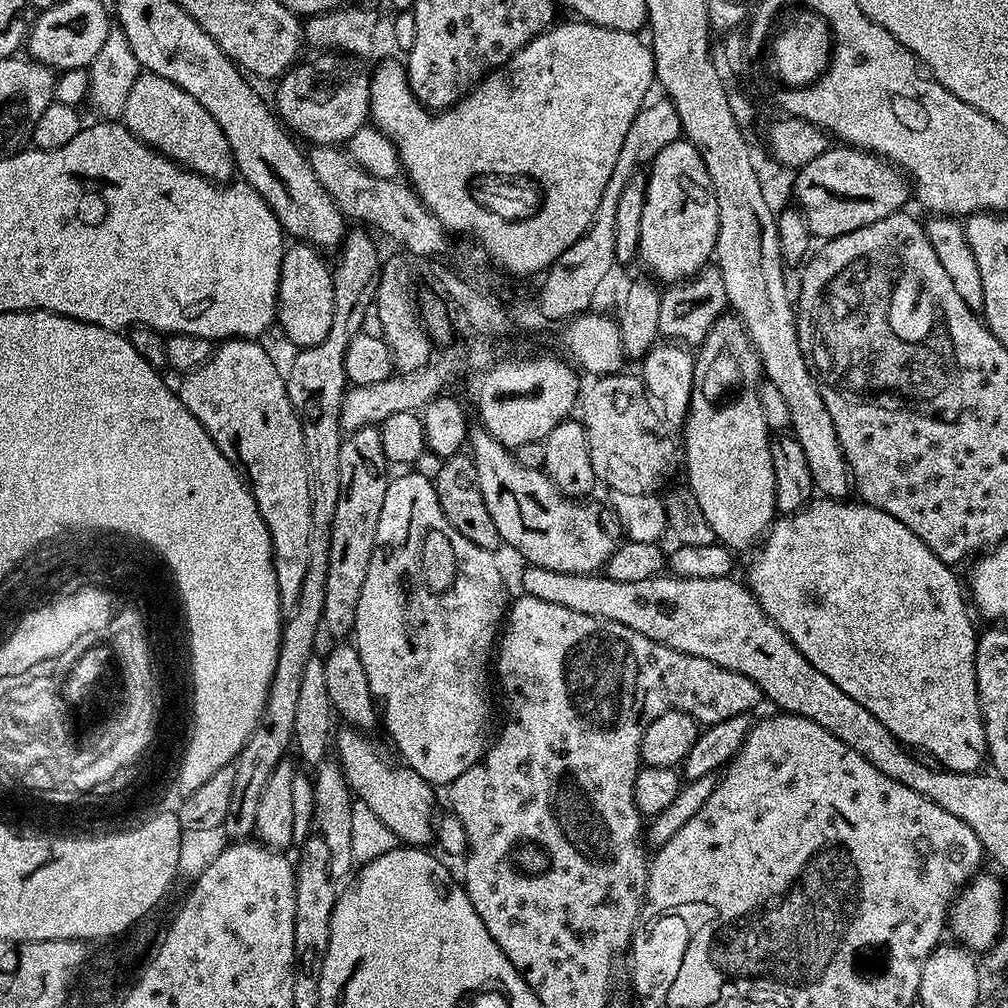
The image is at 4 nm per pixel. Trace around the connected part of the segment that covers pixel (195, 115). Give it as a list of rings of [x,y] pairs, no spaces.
[[[141,71],[126,98],[122,123],[137,140],[180,168],[216,182],[233,179],[232,151],[222,126],[210,118],[206,106],[202,106],[198,98],[186,94],[182,86],[174,86],[174,82],[162,78],[157,72]]]

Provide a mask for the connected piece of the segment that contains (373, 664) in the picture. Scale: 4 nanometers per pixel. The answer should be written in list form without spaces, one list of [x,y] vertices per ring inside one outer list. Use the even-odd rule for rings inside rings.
[[[408,470],[405,476],[391,481],[386,490],[386,502],[382,502],[382,518],[378,518],[378,534],[374,554],[370,558],[370,566],[366,570],[366,582],[362,582],[362,598],[358,598],[358,614],[352,627],[354,633],[354,647],[360,664],[368,679],[368,685],[373,697],[382,705],[382,720],[388,723],[389,732],[396,738],[400,746],[403,763],[433,786],[447,786],[458,778],[458,774],[468,768],[470,761],[481,751],[480,731],[484,728],[484,719],[488,716],[488,704],[484,701],[484,675],[490,672],[490,653],[498,640],[498,633],[502,628],[502,621],[506,616],[506,600],[504,604],[504,576],[496,565],[493,553],[474,546],[442,514],[442,506],[438,502],[436,485],[418,473]]]

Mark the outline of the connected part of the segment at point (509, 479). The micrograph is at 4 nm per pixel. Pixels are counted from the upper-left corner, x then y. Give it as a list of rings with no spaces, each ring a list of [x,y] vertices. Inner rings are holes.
[[[484,426],[469,427],[467,443],[477,467],[486,510],[490,510],[494,526],[498,526],[501,541],[509,544],[518,555],[525,556],[529,565],[555,572],[588,574],[595,569],[592,568],[595,564],[603,565],[612,555],[614,543],[600,525],[599,518],[590,509],[579,508],[576,505],[579,503],[556,491],[543,471],[522,466],[522,462],[518,462],[503,442],[496,440]]]

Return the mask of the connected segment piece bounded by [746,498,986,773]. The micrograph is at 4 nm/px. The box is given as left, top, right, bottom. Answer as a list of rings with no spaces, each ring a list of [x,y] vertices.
[[[816,498],[807,506],[781,515],[768,528],[763,537],[764,545],[757,550],[756,557],[753,558],[752,565],[748,568],[746,587],[765,615],[780,628],[782,634],[786,634],[786,638],[792,640],[796,649],[817,670],[826,674],[826,678],[830,678],[830,682],[834,682],[834,686],[838,686],[843,692],[850,694],[850,698],[854,698],[854,702],[866,706],[866,710],[870,710],[870,714],[874,714],[874,718],[878,718],[878,722],[882,722],[882,726],[886,726],[886,730],[890,730],[890,734],[897,736],[901,744],[911,746],[913,749],[925,748],[933,756],[931,759],[949,772],[975,773],[981,767],[979,764],[985,763],[986,749],[984,746],[984,724],[980,721],[980,703],[976,689],[978,632],[975,632],[970,625],[964,624],[968,620],[969,605],[960,603],[966,600],[965,593],[964,596],[960,593],[960,584],[956,581],[955,574],[944,565],[947,563],[941,557],[933,554],[909,528],[902,526],[902,522],[898,522],[898,518],[863,502],[847,504],[848,502],[844,498]]]

